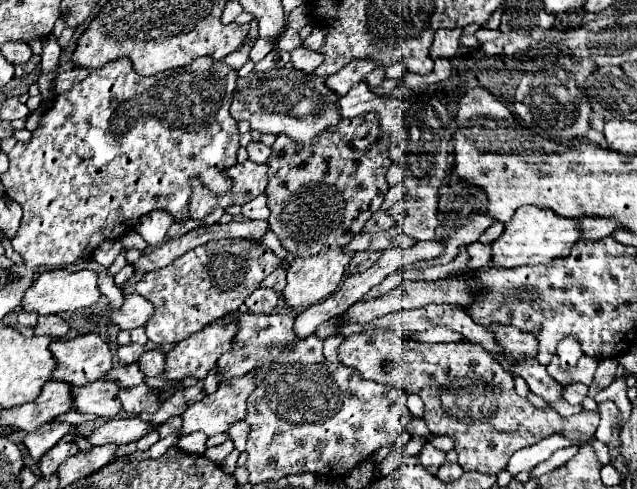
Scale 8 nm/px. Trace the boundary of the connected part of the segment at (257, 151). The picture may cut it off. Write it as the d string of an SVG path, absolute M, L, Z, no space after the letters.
M250 142L248 146L246 146L246 150L248 150L248 158L252 160L252 162L258 162L258 164L264 164L266 160L268 160L268 156L270 156L270 148L266 146L266 144L262 144L262 142Z

